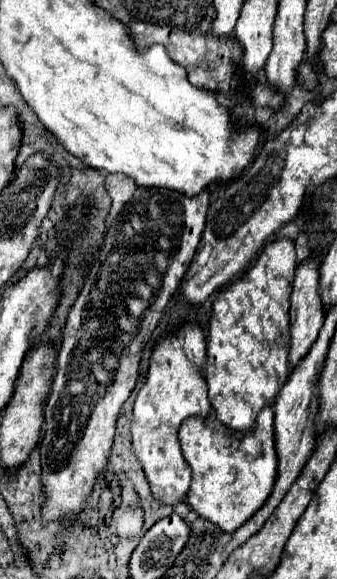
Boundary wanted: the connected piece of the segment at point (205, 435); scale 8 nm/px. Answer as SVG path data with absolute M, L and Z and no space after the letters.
M269 406L257 418L257 428L251 428L249 432L231 432L217 418L191 418L179 428L181 450L193 470L187 504L201 518L213 522L223 532L235 532L241 524L245 524L245 520L249 520L257 512L257 508L261 508L265 504L267 496L273 490L273 484L277 480L277 462L279 462L277 452L275 452L273 422L275 422L275 414L273 414L273 408Z

